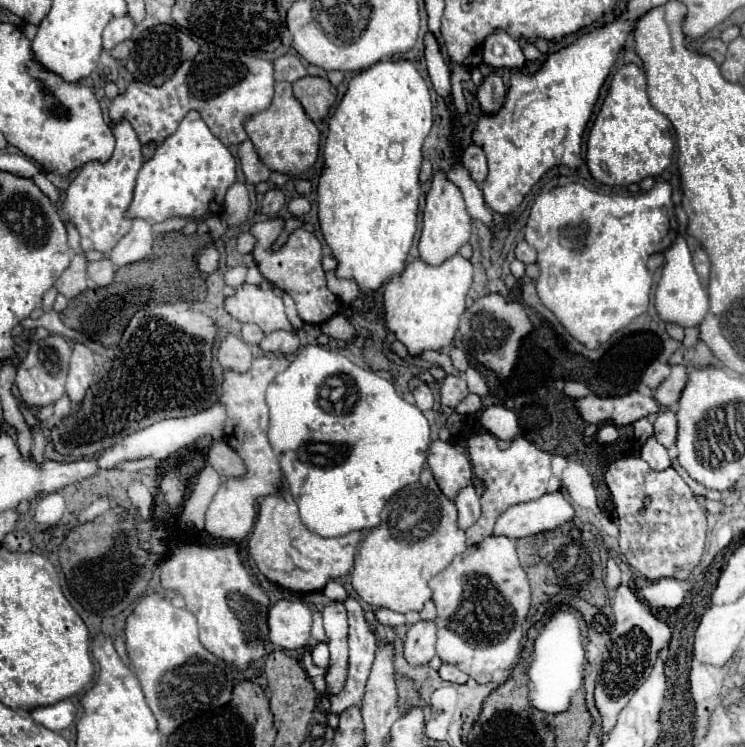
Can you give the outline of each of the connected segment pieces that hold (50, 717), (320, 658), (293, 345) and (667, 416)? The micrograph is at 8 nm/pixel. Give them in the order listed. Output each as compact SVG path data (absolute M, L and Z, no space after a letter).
M58 701L54 705L46 705L46 707L36 707L32 711L28 711L30 717L44 725L50 731L62 731L68 729L70 723L76 719L76 707L70 701Z
M318 641L314 647L312 647L312 659L318 667L328 667L328 645L324 641Z
M272 331L260 341L262 351L272 351L272 353L284 353L292 355L300 349L300 339L296 331Z
M662 409L654 421L654 437L664 445L672 447L676 441L676 415L670 409Z

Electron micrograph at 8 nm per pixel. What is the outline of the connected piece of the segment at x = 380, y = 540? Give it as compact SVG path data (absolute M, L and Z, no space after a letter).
M424 467L420 479L404 489L400 489L384 507L382 523L364 537L358 549L358 557L352 569L352 587L354 591L372 607L386 607L398 613L420 611L424 603L432 597L428 581L440 573L450 561L466 549L464 531L456 527L456 505L438 489L430 469Z

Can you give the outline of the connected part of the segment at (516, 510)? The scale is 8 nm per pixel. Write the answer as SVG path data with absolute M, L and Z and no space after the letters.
M560 491L546 493L536 501L520 503L520 505L506 509L498 517L492 535L494 537L504 535L512 539L530 537L542 531L556 529L572 521L572 517L574 517L574 509Z

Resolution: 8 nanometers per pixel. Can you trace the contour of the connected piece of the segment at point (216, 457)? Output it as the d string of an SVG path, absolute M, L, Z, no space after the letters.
M218 439L218 441L214 441L210 445L206 459L208 459L208 463L214 469L218 469L220 475L226 475L226 477L240 477L240 475L244 475L242 459L222 439Z

